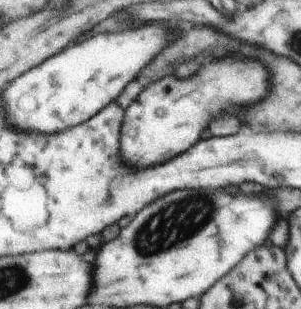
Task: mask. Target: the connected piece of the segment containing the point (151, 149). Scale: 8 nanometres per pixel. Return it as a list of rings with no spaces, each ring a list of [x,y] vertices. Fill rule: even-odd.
[[[238,53],[224,57],[207,57],[200,64],[196,75],[188,81],[166,77],[152,87],[144,87],[142,93],[123,111],[124,127],[120,131],[124,131],[124,135],[120,135],[120,159],[124,159],[128,167],[136,169],[160,165],[192,147],[198,141],[200,131],[216,113],[234,111],[264,97],[264,67],[246,59],[248,55],[242,55],[242,59],[236,61],[236,55]]]

